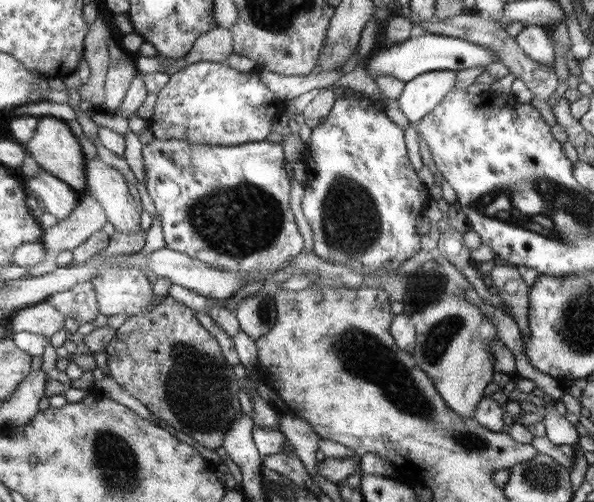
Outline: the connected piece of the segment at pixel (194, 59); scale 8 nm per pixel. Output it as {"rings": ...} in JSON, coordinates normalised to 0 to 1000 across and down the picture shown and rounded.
{"rings":[[[365,50],[355,62],[335,70],[328,90],[310,116],[291,120],[288,133],[281,135],[281,147],[288,153],[305,135],[338,122],[379,124],[394,108],[392,84],[387,58]]]}

